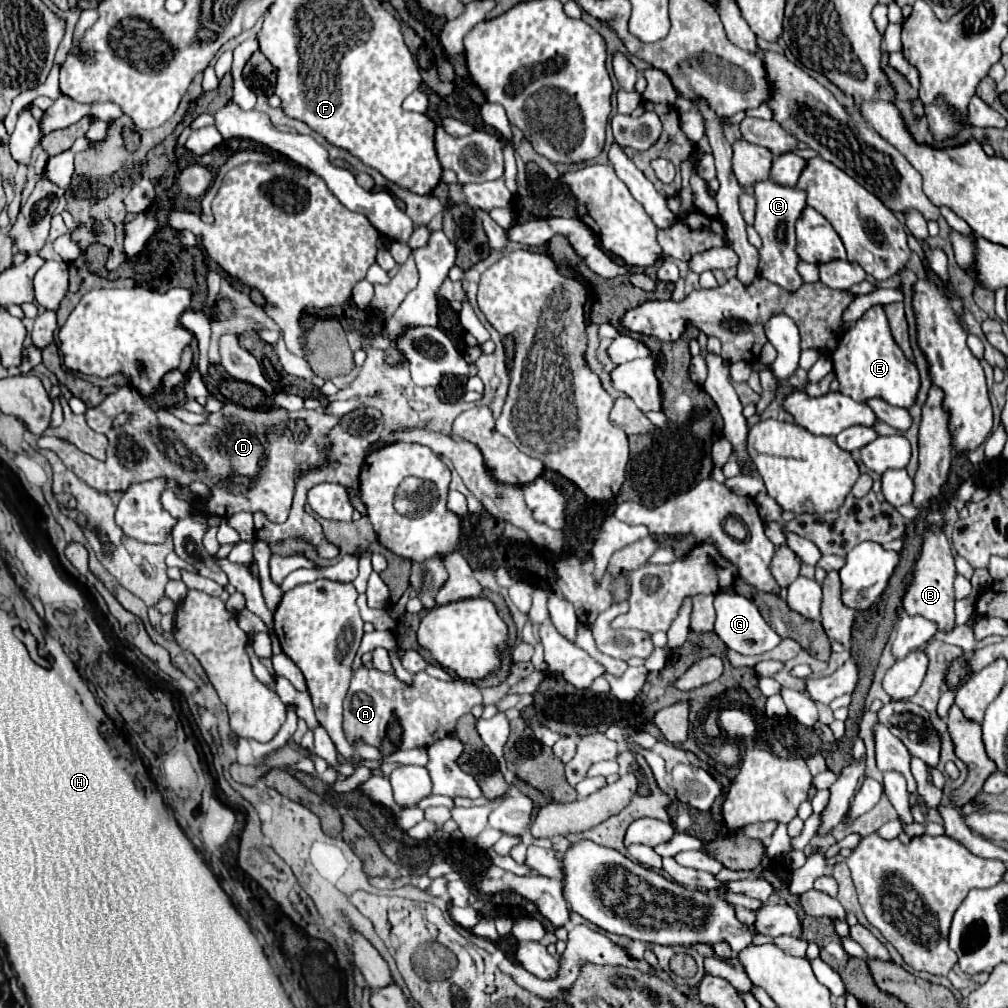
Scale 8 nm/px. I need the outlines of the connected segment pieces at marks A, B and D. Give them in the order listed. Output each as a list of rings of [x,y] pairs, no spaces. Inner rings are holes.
[[[362,666],[352,676],[350,690],[344,698],[344,732],[350,742],[354,742],[354,738],[362,738],[366,744],[380,748],[386,726],[395,715],[403,731],[401,749],[428,748],[432,742],[452,734],[458,718],[468,714],[476,704],[482,704],[482,696],[470,682],[442,682],[420,671],[414,676],[412,686],[408,686],[392,672]]]
[[[940,528],[926,530],[912,584],[908,586],[908,592],[904,596],[904,610],[910,616],[922,616],[926,620],[934,620],[940,632],[950,632],[954,628],[954,586],[952,586],[954,578],[956,578],[954,556],[944,532]]]
[[[124,386],[124,388],[118,388],[116,394],[108,396],[98,408],[86,410],[86,422],[90,424],[90,428],[92,428],[94,432],[102,432],[102,434],[110,440],[108,458],[106,458],[102,464],[80,464],[80,454],[58,454],[58,456],[62,458],[62,462],[66,464],[66,468],[70,468],[80,480],[84,480],[86,484],[90,484],[92,488],[104,490],[104,492],[124,492],[130,484],[144,482],[144,480],[148,480],[148,478],[166,476],[166,478],[170,478],[170,480],[178,480],[180,486],[184,486],[184,494],[188,494],[188,498],[194,500],[194,510],[196,510],[196,512],[216,514],[216,516],[226,516],[226,518],[228,518],[228,516],[232,516],[232,514],[236,514],[236,512],[252,512],[252,514],[254,514],[254,512],[260,512],[260,510],[262,510],[270,522],[278,522],[278,524],[280,524],[280,522],[284,522],[284,520],[288,518],[288,514],[290,514],[290,506],[292,506],[292,498],[294,498],[294,490],[296,490],[296,476],[302,476],[302,474],[306,474],[308,470],[314,470],[314,468],[320,468],[320,466],[328,460],[328,456],[326,456],[326,452],[328,452],[328,448],[330,448],[330,438],[328,438],[328,434],[330,434],[330,430],[338,424],[338,418],[332,416],[332,414],[326,414],[326,412],[322,412],[322,410],[306,410],[306,408],[304,408],[304,410],[298,410],[298,412],[286,412],[286,410],[282,410],[282,408],[276,408],[276,410],[248,410],[248,408],[242,408],[242,406],[238,406],[238,404],[228,402],[220,412],[210,414],[206,424],[202,424],[202,426],[190,426],[190,424],[184,424],[182,420],[178,420],[178,418],[176,418],[174,414],[170,414],[170,412],[152,410],[140,394],[136,394],[130,386]],[[120,412],[130,412],[130,414],[132,414],[132,422],[128,422],[126,426],[114,428],[112,422],[114,422],[114,418],[116,418]],[[156,434],[164,434],[164,454],[162,454],[160,448],[158,448]],[[194,480],[206,482],[206,484],[212,488],[212,498],[210,498],[208,502],[198,502],[198,498],[188,490],[188,484],[194,482]]]

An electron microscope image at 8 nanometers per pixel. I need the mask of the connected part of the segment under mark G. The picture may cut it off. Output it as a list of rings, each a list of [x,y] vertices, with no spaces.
[[[720,592],[714,600],[714,608],[716,608],[716,634],[720,636],[720,640],[736,650],[738,654],[746,654],[746,656],[756,656],[756,654],[764,654],[772,648],[776,648],[780,644],[780,636],[766,624],[766,620],[760,616],[756,604],[740,594],[726,594],[726,592]]]

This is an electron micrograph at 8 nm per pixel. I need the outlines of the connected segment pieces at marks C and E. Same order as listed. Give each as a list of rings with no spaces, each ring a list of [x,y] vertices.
[[[760,180],[754,184],[754,198],[758,202],[756,208],[756,222],[754,228],[762,238],[762,248],[760,248],[760,266],[758,274],[768,278],[770,282],[784,286],[786,290],[798,290],[802,286],[802,278],[796,272],[796,264],[800,262],[796,254],[796,236],[794,236],[794,224],[800,218],[802,210],[806,208],[806,192],[792,188],[792,186],[782,186],[772,180]]]
[[[872,306],[854,324],[854,328],[846,330],[846,334],[842,336],[840,346],[832,354],[832,362],[834,362],[834,370],[836,370],[836,376],[838,376],[838,382],[840,382],[840,392],[844,396],[850,396],[856,402],[868,402],[870,398],[882,398],[882,400],[886,400],[892,406],[900,406],[900,408],[912,408],[914,406],[918,390],[920,390],[920,374],[918,374],[918,368],[902,354],[900,346],[894,342],[882,306]]]

